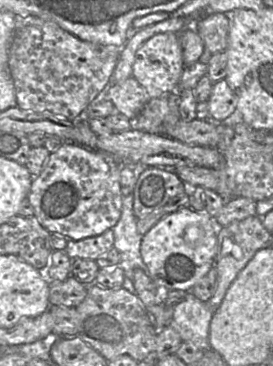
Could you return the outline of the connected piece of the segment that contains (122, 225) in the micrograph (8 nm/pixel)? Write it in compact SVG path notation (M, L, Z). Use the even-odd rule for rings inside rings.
M133 194L123 196L119 220L112 228L114 234L114 247L119 253L119 265L124 272L132 272L136 268L148 274L141 254L140 246L142 235L137 229L137 218L133 211Z

